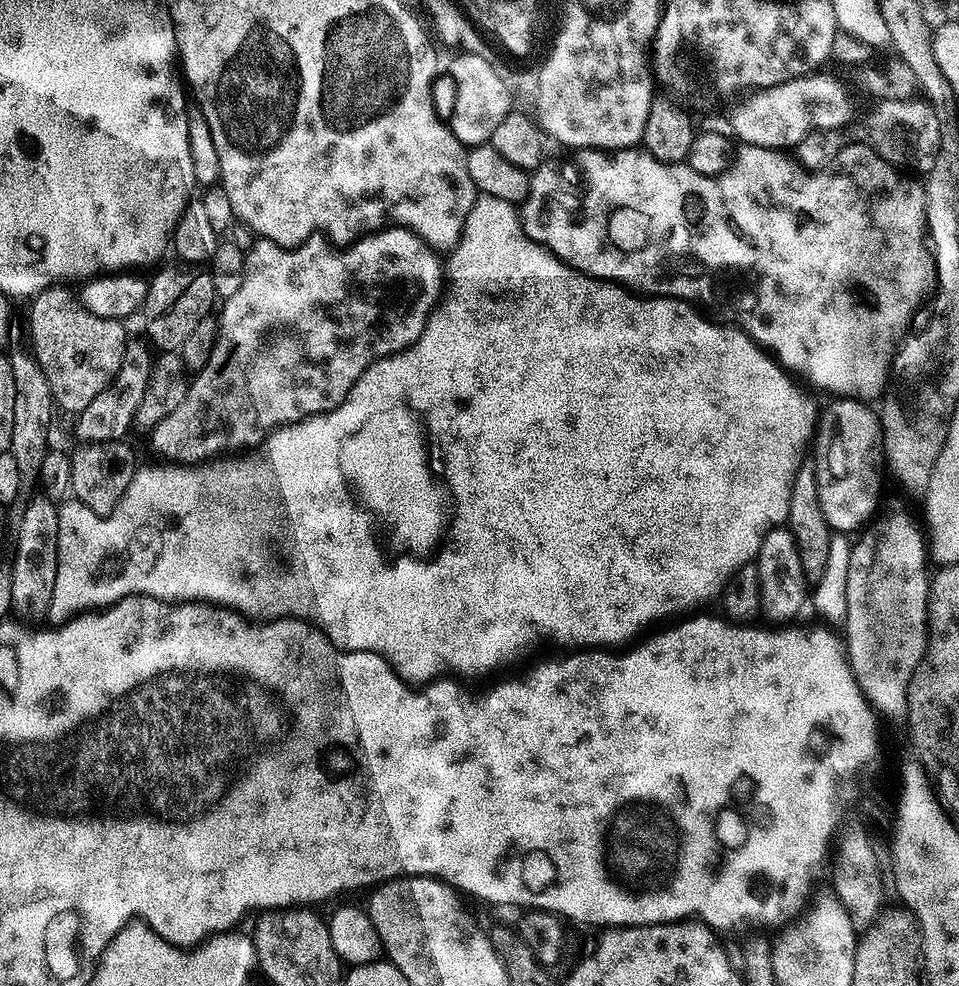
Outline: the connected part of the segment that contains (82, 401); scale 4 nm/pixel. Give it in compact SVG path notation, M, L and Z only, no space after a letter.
M53 286L42 290L31 297L32 309L28 312L28 332L32 335L31 355L38 362L42 374L46 374L46 382L52 391L52 398L57 409L78 414L110 386L110 382L118 374L124 357L124 346L128 343L129 333L124 333L125 325L119 320L107 320L90 314L81 307L77 297L67 292L67 287Z

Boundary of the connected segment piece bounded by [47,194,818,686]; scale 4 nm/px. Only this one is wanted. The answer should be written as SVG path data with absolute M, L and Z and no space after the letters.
M477 195L474 206L464 223L460 240L447 257L446 287L436 307L428 315L422 334L403 352L396 352L393 356L372 363L360 375L348 397L334 410L319 412L316 416L307 416L298 424L285 424L275 428L268 433L263 444L240 455L212 458L207 462L162 462L164 464L152 464L149 468L139 467L134 478L130 478L130 486L126 486L126 494L122 494L122 502L118 502L118 506L108 516L91 515L88 508L82 506L79 500L65 499L57 510L57 577L47 619L53 620L53 625L61 626L81 614L103 610L128 596L149 596L158 602L203 602L205 605L231 610L253 622L306 620L311 627L322 633L325 641L331 644L333 649L342 652L378 654L380 659L388 663L389 668L393 668L396 675L409 686L427 686L447 677L444 676L447 672L452 675L449 677L465 676L468 680L473 676L488 676L492 668L504 668L507 664L522 659L539 640L561 644L562 647L568 648L567 650L623 649L637 638L643 637L649 631L647 628L651 624L656 624L659 620L668 620L671 616L683 617L691 613L688 612L691 608L696 608L699 604L714 599L715 596L717 599L728 585L728 579L739 568L745 568L755 561L758 550L762 546L762 538L768 532L764 528L764 508L790 506L790 490L794 486L794 478L801 465L796 461L796 456L806 456L818 423L818 407L816 408L815 402L800 393L799 386L795 384L797 381L785 372L760 345L754 343L745 332L741 332L739 327L725 326L711 319L703 320L695 311L699 312L687 300L677 300L667 296L645 298L613 281L597 280L594 276L588 276L568 264L563 264L549 248L534 242L524 233L524 225L520 223L517 205L502 202L502 198Z

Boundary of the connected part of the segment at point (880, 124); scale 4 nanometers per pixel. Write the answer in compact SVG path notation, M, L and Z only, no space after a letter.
M924 98L881 100L876 106L864 120L863 139L868 147L876 151L887 164L895 164L901 169L913 168L919 174L927 174L934 166L940 145L940 126L935 110Z

